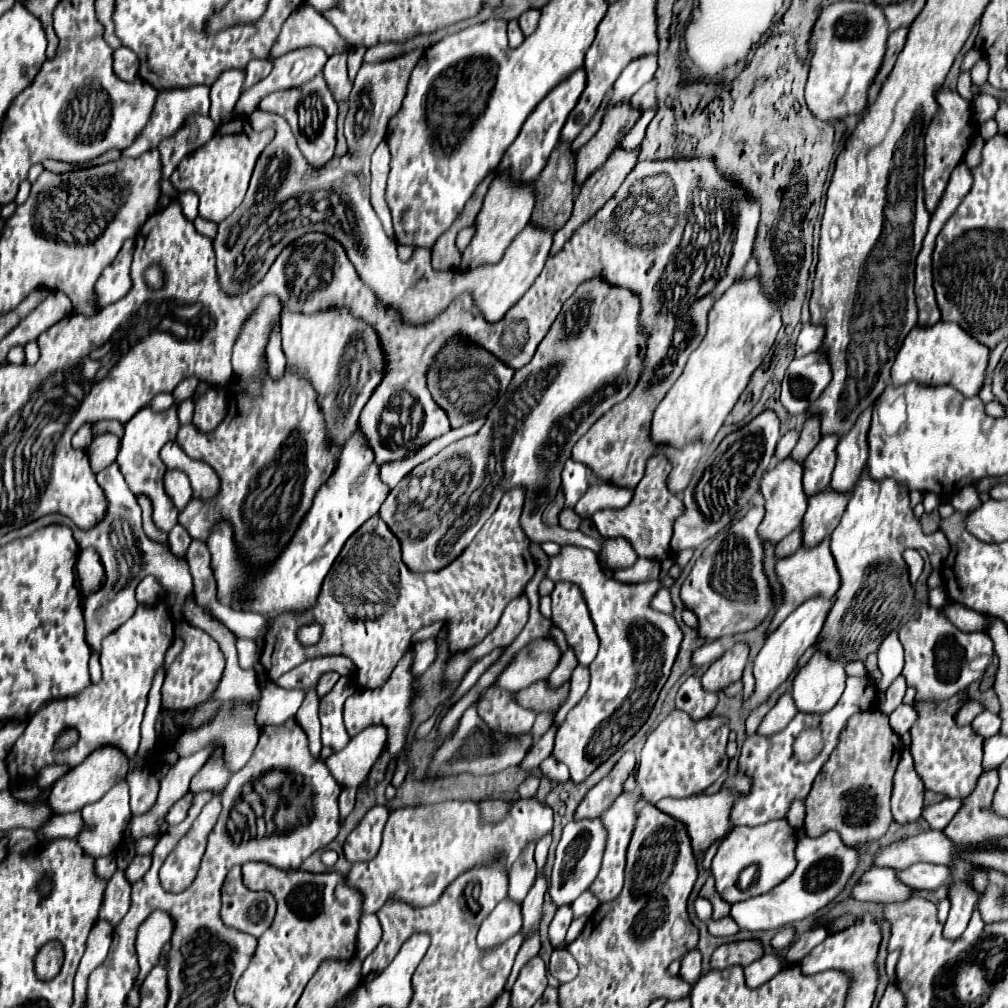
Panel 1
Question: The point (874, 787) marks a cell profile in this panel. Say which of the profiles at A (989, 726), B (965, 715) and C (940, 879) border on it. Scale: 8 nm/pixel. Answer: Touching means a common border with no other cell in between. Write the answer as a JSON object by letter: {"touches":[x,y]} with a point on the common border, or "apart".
{"A":"apart","B":"apart","C":"apart"}

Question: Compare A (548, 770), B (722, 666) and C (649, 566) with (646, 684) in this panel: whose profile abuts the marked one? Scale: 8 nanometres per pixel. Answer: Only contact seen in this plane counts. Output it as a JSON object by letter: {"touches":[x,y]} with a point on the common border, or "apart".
{"A":{"touches":[563,763]},"B":"apart","C":{"touches":[631,582]}}

